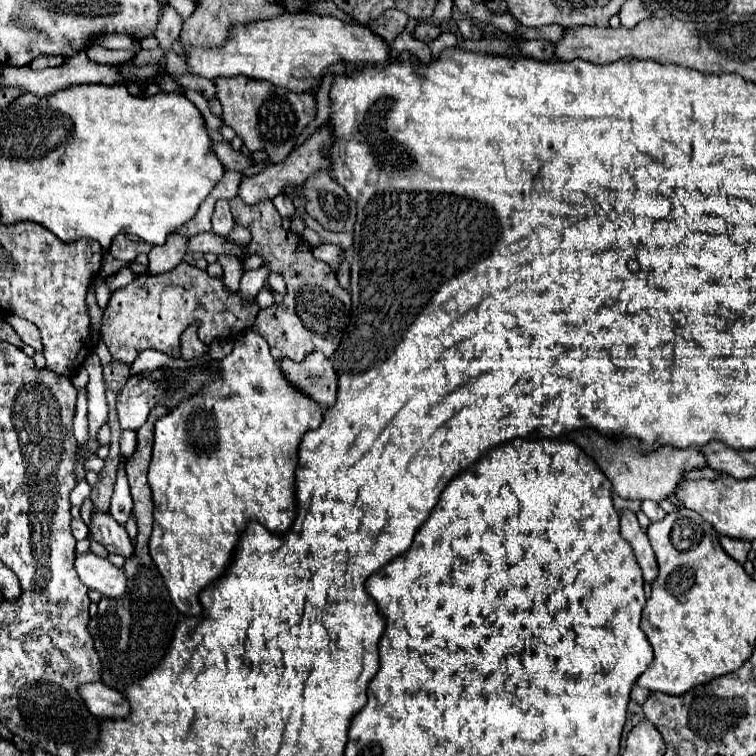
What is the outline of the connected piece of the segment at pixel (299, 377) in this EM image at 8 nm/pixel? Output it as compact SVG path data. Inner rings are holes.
M311 351L301 363L281 359L279 367L285 379L303 395L311 397L323 409L333 407L337 395L337 371L323 353Z

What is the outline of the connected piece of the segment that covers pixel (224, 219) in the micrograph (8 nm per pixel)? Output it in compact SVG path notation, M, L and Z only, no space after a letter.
M225 199L217 201L215 213L213 213L213 233L221 235L221 237L229 237L233 227L235 227L235 221L229 211L229 203Z

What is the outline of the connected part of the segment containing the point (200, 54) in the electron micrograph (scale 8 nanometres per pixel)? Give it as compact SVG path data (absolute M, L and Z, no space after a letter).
M283 13L273 19L249 23L231 29L229 41L219 49L193 47L187 55L189 71L207 79L245 75L251 79L263 79L279 87L287 87L295 93L311 91L321 81L321 73L339 63L391 63L391 47L385 39L375 35L369 27L359 23L345 23L337 17L315 13Z

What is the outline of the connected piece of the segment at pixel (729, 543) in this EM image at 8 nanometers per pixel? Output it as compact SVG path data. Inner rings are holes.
M719 537L721 547L725 549L725 553L729 557L733 557L737 563L745 563L747 561L747 553L751 551L751 543L743 541L743 539L731 539L731 537Z

